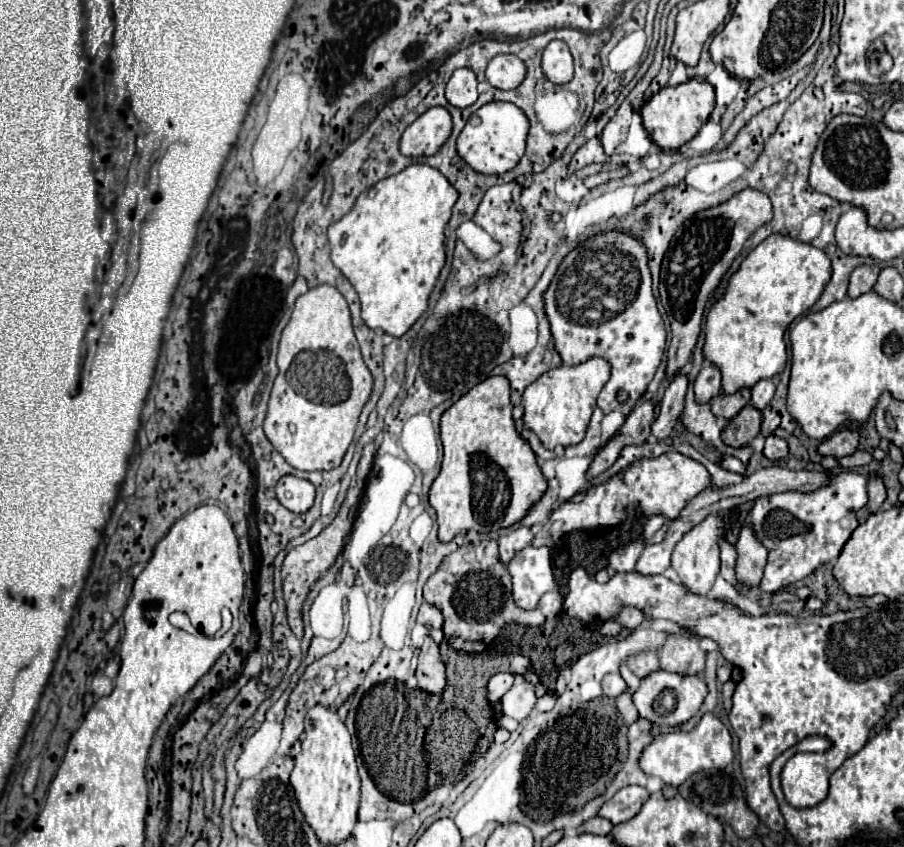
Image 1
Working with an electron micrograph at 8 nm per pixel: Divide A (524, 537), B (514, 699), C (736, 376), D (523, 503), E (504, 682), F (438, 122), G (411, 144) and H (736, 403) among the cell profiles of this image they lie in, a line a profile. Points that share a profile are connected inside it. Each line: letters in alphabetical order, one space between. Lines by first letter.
A
B
C
D
E
F G
H

